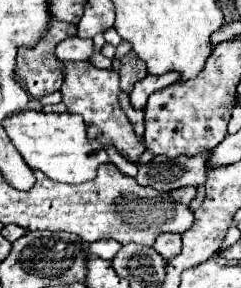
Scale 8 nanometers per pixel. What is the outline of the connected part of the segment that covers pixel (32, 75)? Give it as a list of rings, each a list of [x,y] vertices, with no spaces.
[[[52,21],[46,33],[34,47],[20,47],[16,59],[16,75],[24,83],[26,91],[40,99],[60,89],[62,85],[62,63],[56,59],[56,45],[76,35],[76,25]]]

